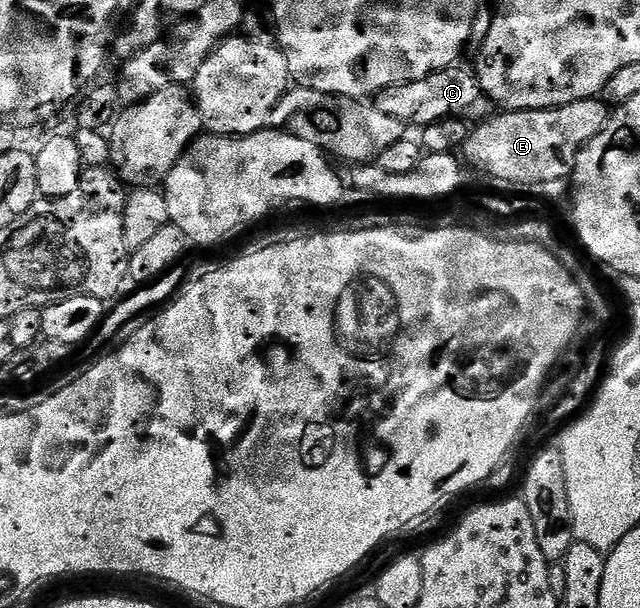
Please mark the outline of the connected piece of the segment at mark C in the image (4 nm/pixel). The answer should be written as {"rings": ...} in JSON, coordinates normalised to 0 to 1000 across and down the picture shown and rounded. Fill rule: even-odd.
{"rings":[[[706,109],[695,115],[683,115],[664,128],[652,128],[645,135],[627,135],[620,141],[608,141],[583,160],[583,174],[595,181],[595,188],[609,188],[630,204],[653,207],[656,212],[677,201],[689,201],[695,194],[720,194],[731,201],[753,201],[769,189],[767,163],[752,148],[748,130],[734,110]]]}

